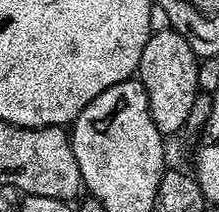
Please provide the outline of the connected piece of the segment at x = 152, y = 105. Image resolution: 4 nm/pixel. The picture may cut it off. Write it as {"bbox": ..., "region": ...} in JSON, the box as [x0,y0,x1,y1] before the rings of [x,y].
{"bbox":[136,27,200,138],"region":[[[171,27],[153,33],[144,46],[144,54],[140,54],[136,76],[148,94],[148,110],[152,114],[152,122],[156,122],[156,130],[160,130],[163,137],[170,138],[173,132],[178,134],[183,131],[192,102],[196,101],[200,91],[199,63],[200,57],[192,50],[192,46],[188,46],[186,39]]]}

